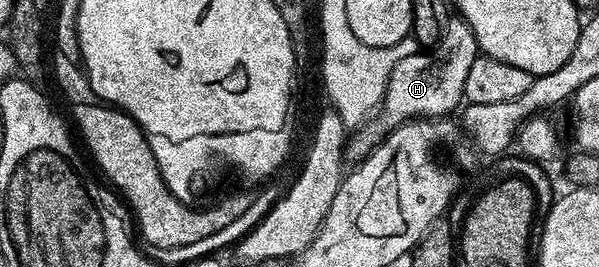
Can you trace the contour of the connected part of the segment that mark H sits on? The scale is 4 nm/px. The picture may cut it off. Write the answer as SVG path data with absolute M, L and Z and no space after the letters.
M453 17L449 23L447 20L443 24L440 42L435 47L405 59L397 59L378 114L367 125L353 130L347 136L347 158L352 161L364 159L383 141L385 135L390 134L396 127L401 127L409 119L451 116L452 110L465 102L466 76L470 74L470 65L474 65L479 54L480 46L470 25L466 25L464 19Z

